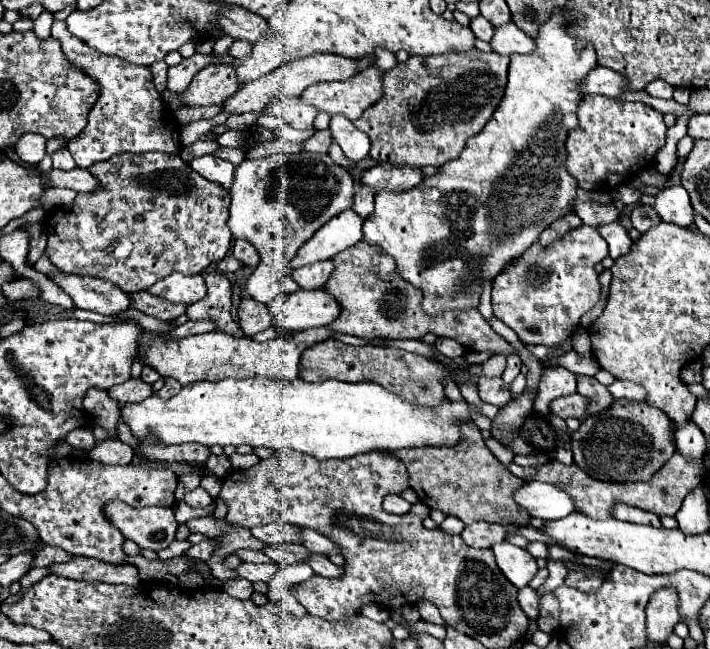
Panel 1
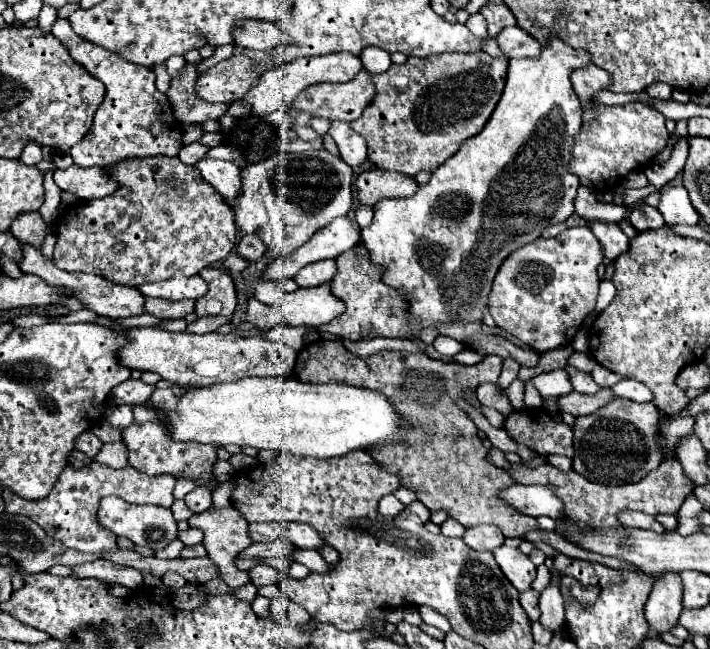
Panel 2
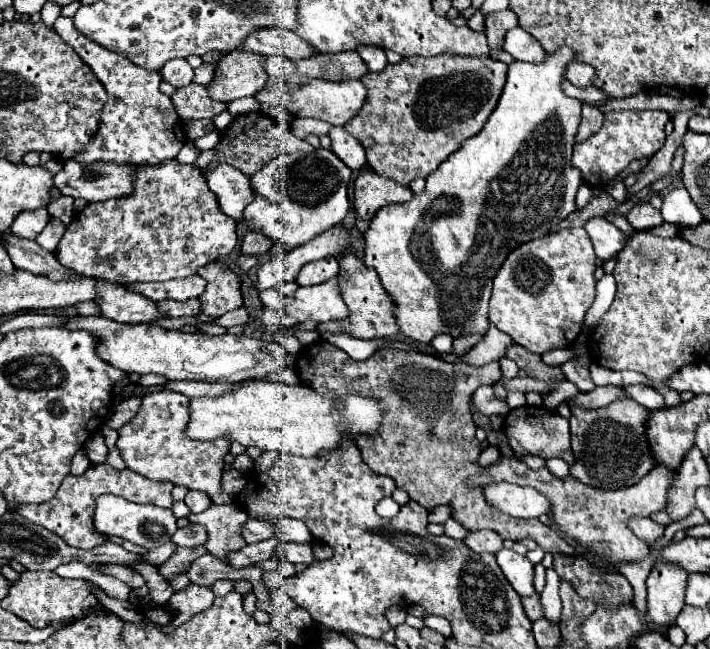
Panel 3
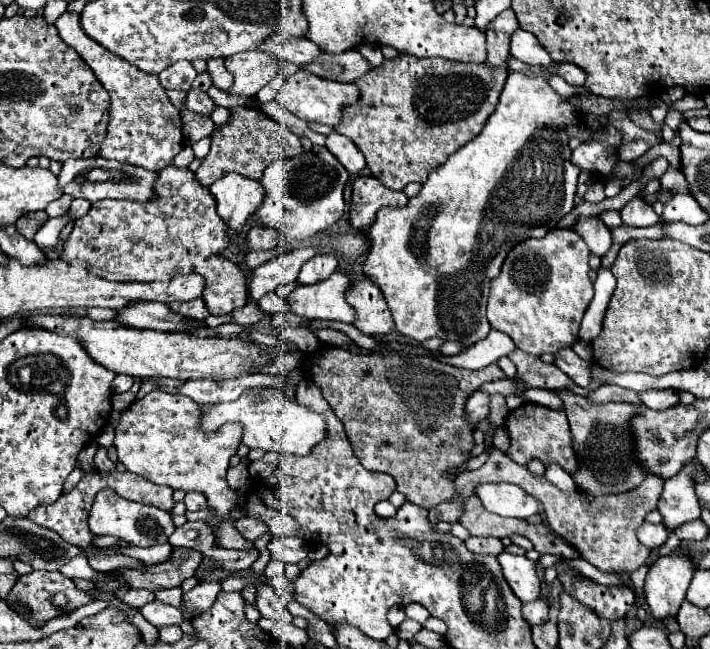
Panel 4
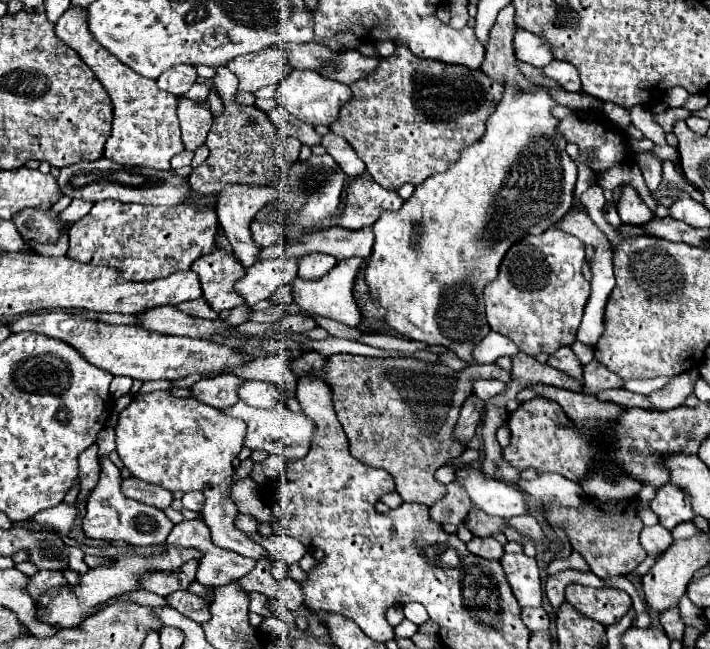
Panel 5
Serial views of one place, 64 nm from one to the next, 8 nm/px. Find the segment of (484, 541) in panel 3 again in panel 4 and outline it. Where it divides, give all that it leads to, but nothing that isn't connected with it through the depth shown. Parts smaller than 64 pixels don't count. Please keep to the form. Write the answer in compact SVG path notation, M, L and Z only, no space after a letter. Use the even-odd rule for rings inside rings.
M470 536L466 540L466 546L474 554L492 554L492 556L498 556L504 550L504 544L496 536Z

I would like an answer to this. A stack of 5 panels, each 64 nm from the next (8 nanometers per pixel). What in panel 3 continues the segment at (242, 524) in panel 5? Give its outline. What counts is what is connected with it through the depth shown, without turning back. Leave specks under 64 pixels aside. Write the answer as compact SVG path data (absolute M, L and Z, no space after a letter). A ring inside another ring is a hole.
M248 520L242 528L242 536L248 544L268 540L274 536L274 524L268 520Z

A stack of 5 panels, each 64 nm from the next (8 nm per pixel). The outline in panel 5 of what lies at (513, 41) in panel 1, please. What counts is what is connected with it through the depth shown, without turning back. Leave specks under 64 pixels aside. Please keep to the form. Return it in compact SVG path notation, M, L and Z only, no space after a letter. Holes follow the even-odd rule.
M518 30L514 34L514 54L520 62L528 62L538 68L544 68L552 62L550 46L540 36L534 36L526 30Z

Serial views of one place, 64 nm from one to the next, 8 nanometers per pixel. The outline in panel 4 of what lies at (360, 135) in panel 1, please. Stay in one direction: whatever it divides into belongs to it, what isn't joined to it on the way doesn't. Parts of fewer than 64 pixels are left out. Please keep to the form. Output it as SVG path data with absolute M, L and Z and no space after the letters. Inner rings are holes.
M332 130L328 136L326 136L326 148L340 160L340 164L352 172L352 174L358 174L364 170L366 166L366 160L364 160L364 154L356 148L356 144L352 144L352 140L348 140L348 136L342 136L340 132Z

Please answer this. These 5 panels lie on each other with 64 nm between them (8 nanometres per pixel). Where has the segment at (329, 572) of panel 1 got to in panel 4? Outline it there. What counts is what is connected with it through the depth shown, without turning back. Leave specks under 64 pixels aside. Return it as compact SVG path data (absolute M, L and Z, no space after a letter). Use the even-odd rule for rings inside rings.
M272 538L268 550L272 558L284 564L298 564L308 556L308 544L302 538Z

